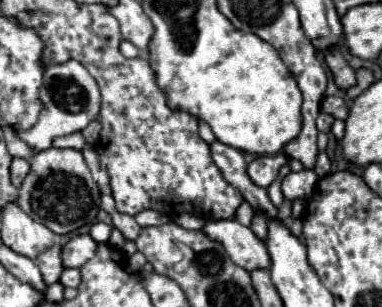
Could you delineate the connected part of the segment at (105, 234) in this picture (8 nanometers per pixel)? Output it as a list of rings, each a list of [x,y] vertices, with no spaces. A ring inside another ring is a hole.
[[[95,223],[89,231],[89,235],[97,241],[97,243],[105,243],[111,235],[111,225],[105,225],[105,223]]]

